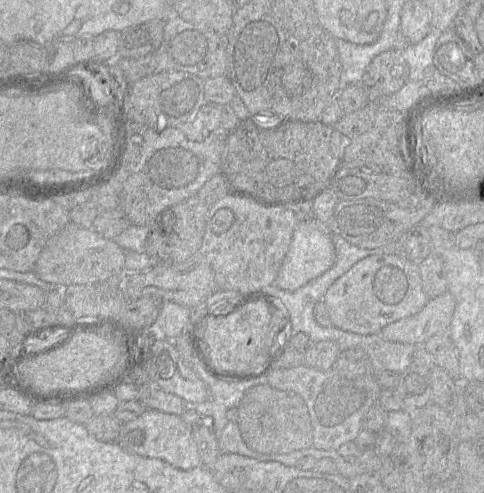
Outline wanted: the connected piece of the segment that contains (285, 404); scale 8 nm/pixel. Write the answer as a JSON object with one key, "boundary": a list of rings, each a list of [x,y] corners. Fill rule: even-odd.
{"boundary":[[[268,382],[244,393],[238,406],[237,422],[244,442],[261,454],[285,454],[313,447],[313,427],[303,398],[295,392],[274,388]]]}

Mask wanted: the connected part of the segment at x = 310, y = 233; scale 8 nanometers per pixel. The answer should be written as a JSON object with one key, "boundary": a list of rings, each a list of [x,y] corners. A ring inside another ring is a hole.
{"boundary":[[[315,219],[299,221],[274,284],[283,290],[294,291],[323,274],[334,262],[335,248],[331,234]]]}

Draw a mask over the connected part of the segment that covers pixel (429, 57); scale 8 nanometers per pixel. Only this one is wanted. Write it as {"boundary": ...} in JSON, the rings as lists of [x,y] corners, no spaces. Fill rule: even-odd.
{"boundary":[[[431,29],[428,35],[417,44],[409,44],[402,55],[409,66],[409,81],[422,82],[425,69],[433,65],[434,48],[443,32]]]}

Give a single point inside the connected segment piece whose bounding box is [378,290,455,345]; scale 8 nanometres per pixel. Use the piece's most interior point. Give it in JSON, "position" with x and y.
{"position":[435,317]}

